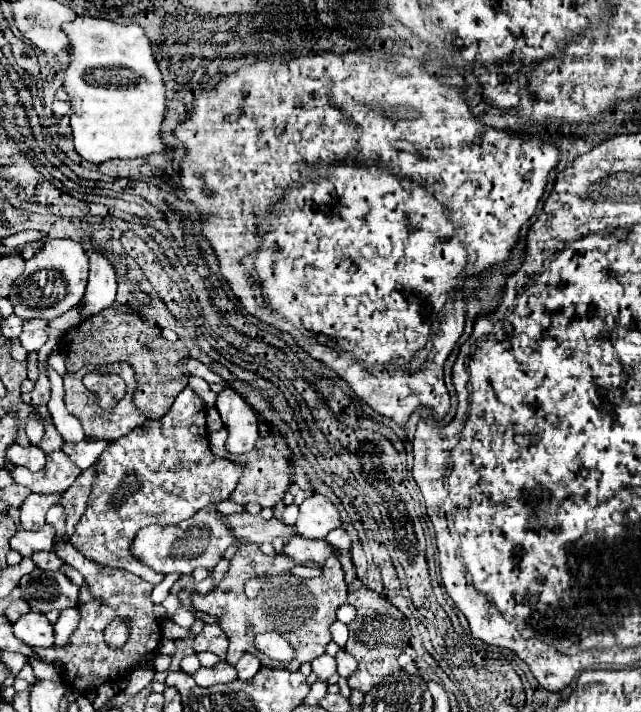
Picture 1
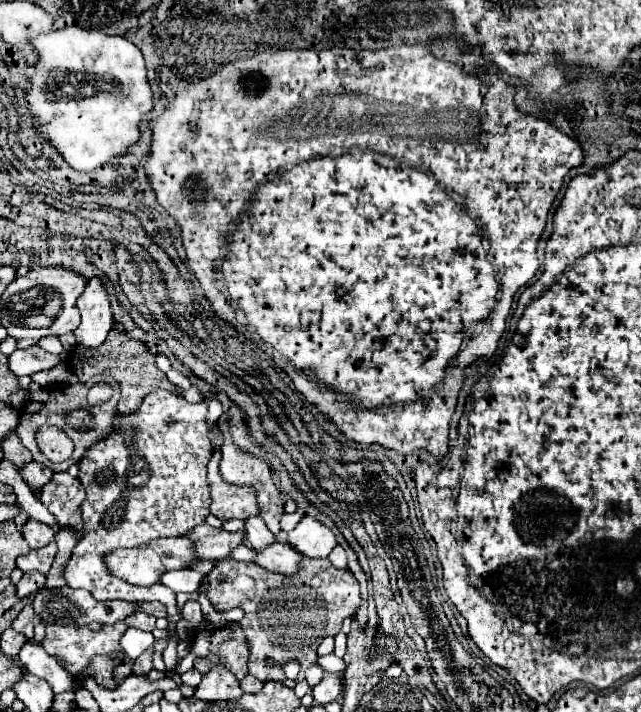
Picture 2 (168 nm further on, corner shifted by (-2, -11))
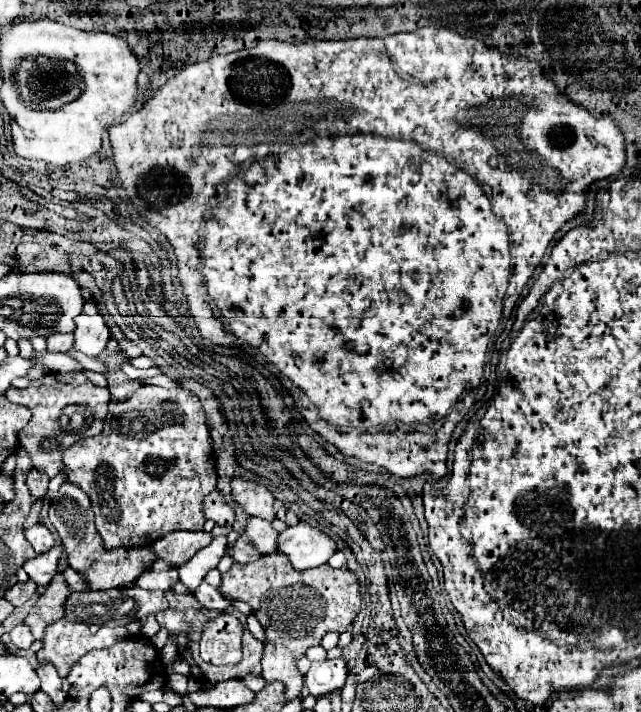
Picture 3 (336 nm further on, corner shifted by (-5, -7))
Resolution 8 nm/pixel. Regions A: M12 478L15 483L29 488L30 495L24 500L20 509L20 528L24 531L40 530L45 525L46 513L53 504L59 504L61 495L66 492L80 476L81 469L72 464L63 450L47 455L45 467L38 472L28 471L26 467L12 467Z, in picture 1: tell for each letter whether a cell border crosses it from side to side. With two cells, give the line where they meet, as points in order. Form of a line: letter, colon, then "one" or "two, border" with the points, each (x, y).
A: two, border (30, 493), (45, 494), (60, 495)

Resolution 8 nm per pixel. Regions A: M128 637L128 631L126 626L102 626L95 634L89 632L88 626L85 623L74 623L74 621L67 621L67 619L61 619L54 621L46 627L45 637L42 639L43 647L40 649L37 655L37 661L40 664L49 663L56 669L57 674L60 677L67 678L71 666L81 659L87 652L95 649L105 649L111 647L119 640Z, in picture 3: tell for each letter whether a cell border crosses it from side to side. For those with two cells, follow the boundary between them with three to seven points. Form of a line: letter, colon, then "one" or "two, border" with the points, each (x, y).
A: one

